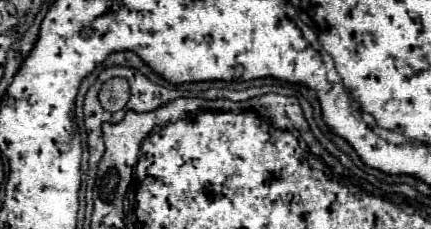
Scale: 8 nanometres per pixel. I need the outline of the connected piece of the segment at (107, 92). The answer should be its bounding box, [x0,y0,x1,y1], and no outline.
[100,77,130,113]

